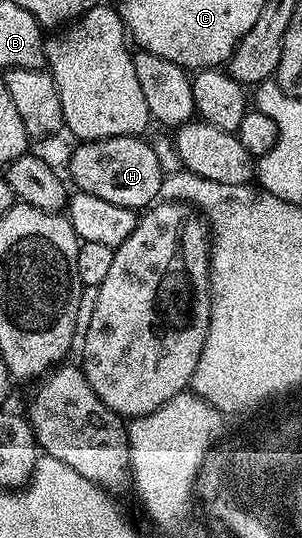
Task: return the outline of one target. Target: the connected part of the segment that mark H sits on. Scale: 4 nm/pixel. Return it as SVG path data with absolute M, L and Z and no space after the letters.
M142 136L110 137L76 144L71 153L71 177L81 193L97 195L105 203L117 203L136 211L146 210L160 200L165 172L155 154L155 146Z

